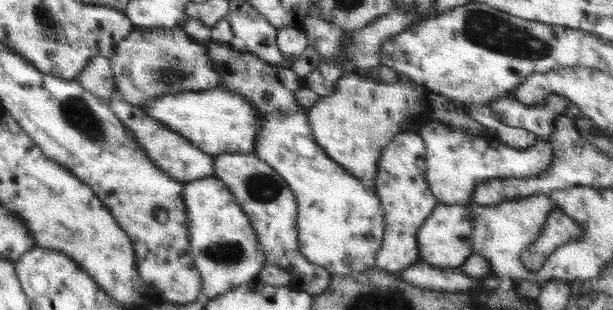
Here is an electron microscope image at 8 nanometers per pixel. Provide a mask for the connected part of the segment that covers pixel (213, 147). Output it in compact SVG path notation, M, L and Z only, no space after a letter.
M222 88L163 96L144 105L142 112L182 134L200 150L214 157L226 153L254 154L258 131L264 123L264 114L258 110L258 106L252 104L250 99Z

